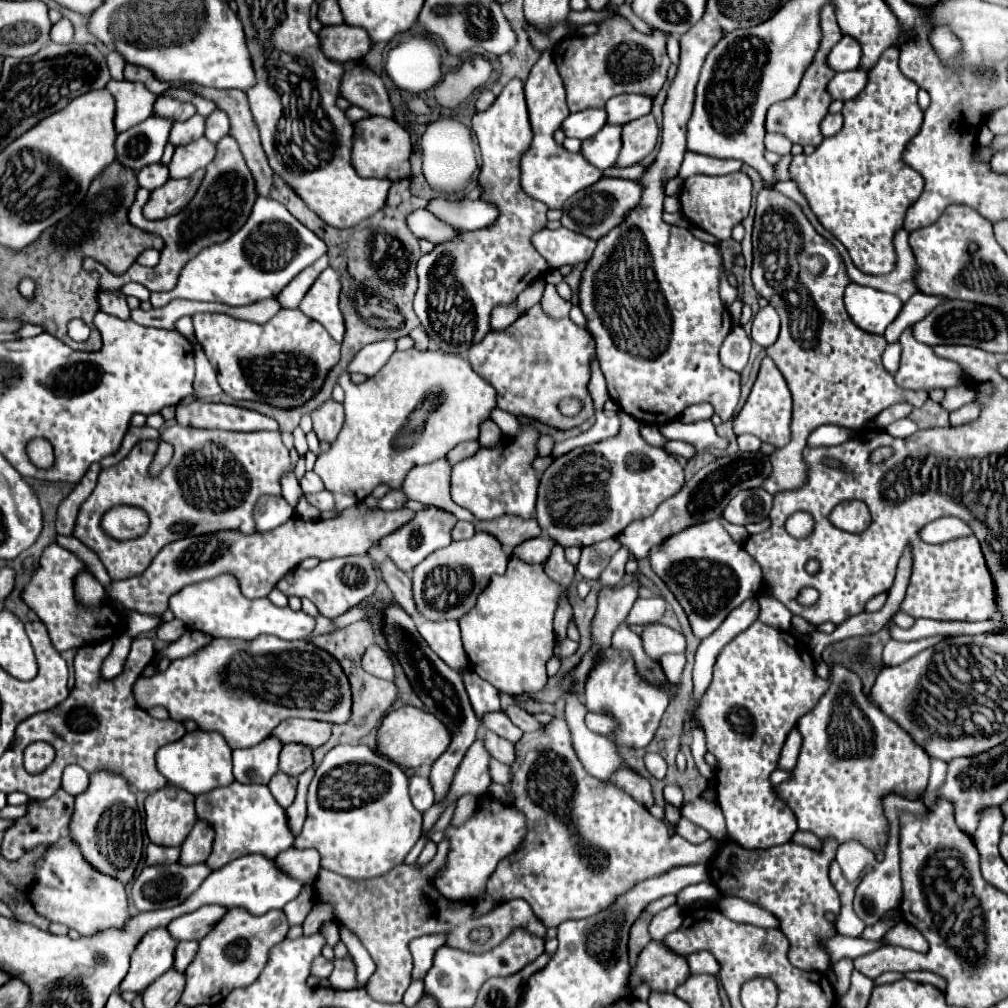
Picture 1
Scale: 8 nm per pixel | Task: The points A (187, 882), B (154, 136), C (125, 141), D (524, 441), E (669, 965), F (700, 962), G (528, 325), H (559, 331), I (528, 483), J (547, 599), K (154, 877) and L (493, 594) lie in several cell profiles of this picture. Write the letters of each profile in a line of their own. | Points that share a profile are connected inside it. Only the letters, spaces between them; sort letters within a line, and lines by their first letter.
A K
B C
D I
E
F
G H
J L

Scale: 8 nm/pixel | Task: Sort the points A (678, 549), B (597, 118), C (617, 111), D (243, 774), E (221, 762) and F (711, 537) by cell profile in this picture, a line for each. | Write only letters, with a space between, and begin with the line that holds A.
A F
B
C
D
E

